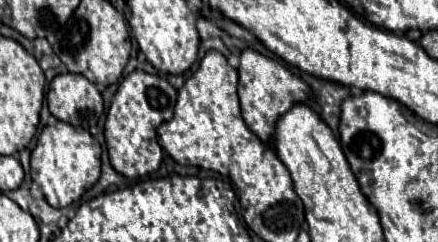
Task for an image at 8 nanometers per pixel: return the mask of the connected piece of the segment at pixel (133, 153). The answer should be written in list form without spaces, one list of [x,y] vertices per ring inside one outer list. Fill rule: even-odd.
[[[132,71],[118,87],[106,117],[106,149],[112,167],[128,179],[138,179],[154,173],[162,161],[156,129],[162,121],[172,119],[176,105],[176,89],[162,77],[144,71]]]

